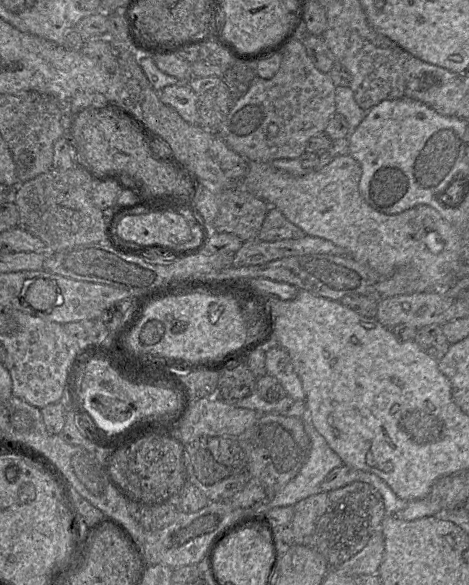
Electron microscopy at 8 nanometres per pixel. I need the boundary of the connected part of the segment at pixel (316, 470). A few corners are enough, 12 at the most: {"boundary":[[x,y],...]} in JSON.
{"boundary":[[303,419],[311,440],[308,459],[276,493],[269,508],[293,506],[321,492],[321,483],[343,465],[316,430]]}

